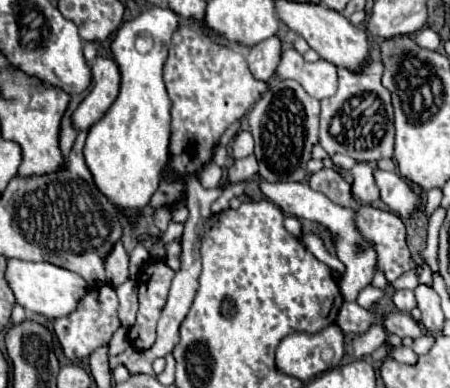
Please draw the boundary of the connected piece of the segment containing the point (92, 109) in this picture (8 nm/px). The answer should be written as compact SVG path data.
M97 57L91 65L93 73L93 89L83 99L83 103L73 113L75 129L87 131L117 99L117 91L121 85L121 71L117 71L117 63L113 57Z

